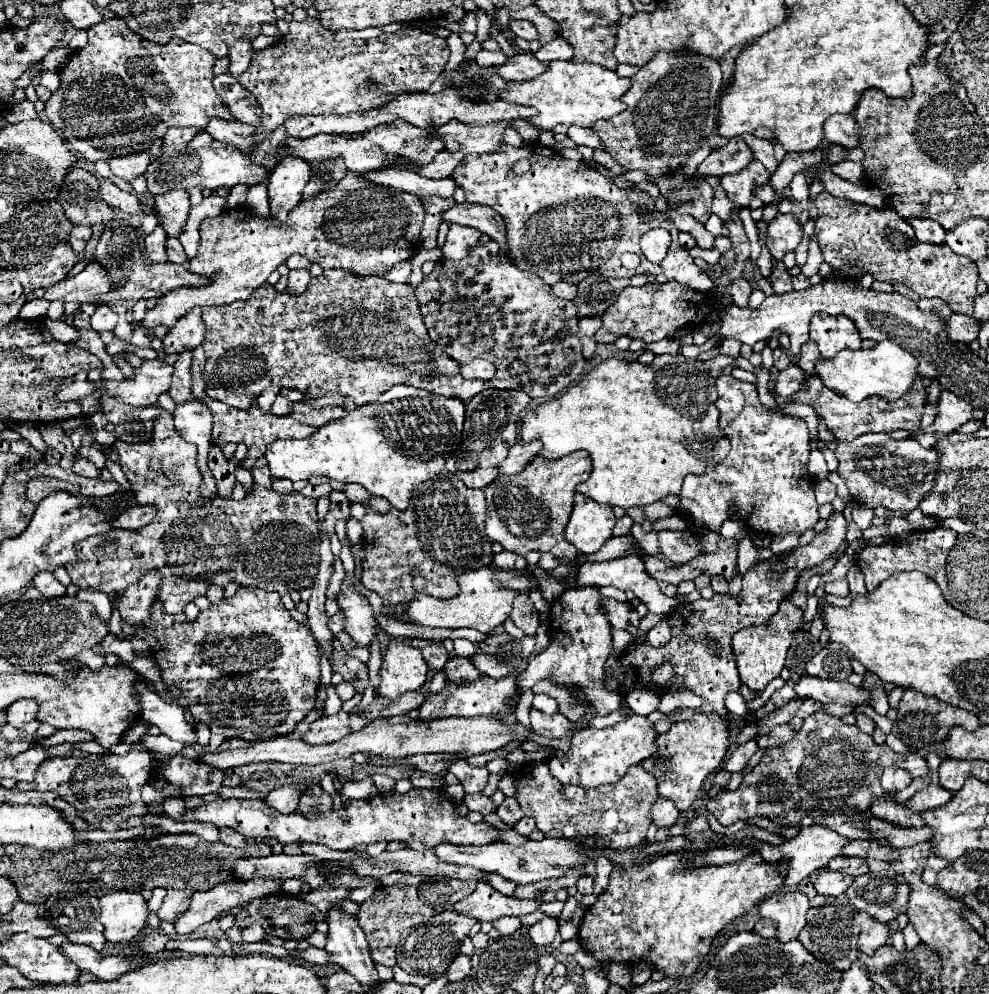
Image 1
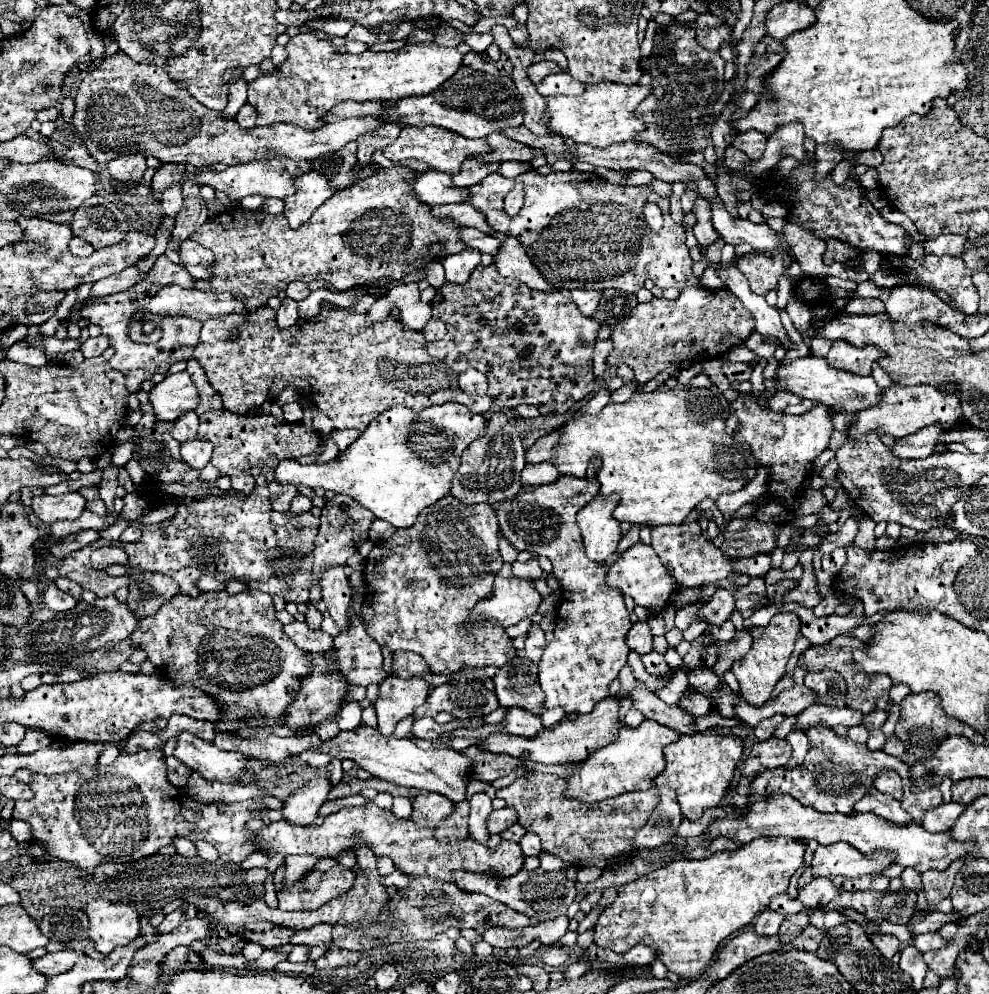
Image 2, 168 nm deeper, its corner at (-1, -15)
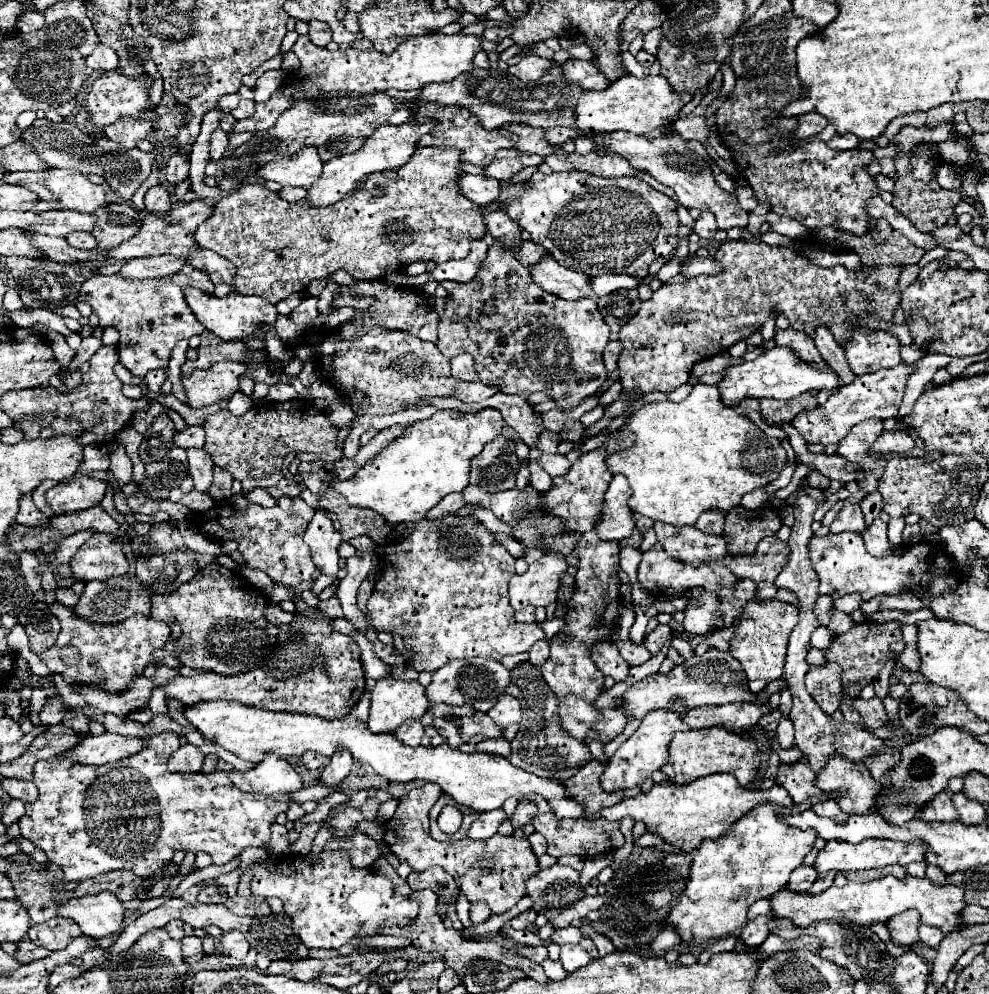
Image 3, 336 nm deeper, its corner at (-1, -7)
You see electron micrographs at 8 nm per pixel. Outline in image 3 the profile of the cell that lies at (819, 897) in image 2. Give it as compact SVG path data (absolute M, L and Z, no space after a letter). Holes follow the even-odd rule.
M802 864L802 866L798 866L798 868L790 874L788 888L790 888L792 892L806 892L806 890L814 884L816 876L818 876L818 872L816 872L814 868Z

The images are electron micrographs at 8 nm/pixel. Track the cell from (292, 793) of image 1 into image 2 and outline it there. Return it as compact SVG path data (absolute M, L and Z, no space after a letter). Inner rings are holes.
M328 776L314 778L306 786L298 788L292 796L288 796L288 800L282 806L284 820L290 824L300 824L300 826L314 824L314 820L318 818L318 810L326 802L330 788L332 784Z

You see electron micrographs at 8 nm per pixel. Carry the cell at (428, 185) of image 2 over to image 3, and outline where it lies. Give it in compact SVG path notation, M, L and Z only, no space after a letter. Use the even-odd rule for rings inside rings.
M462 174L458 178L458 188L460 192L470 198L472 202L486 206L498 200L500 196L500 182L488 176L472 176L472 174Z

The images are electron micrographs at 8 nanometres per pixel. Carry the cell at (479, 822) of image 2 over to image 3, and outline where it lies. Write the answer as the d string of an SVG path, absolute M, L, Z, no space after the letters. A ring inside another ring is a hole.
M502 808L492 810L492 812L482 812L482 814L474 820L474 824L470 826L468 838L472 838L472 840L482 840L482 838L494 836L494 834L498 832L498 826L504 822L504 818L506 818L506 814L504 814Z

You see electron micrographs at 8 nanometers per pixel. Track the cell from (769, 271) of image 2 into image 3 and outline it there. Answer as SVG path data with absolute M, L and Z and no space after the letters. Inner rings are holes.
M726 240L718 250L720 250L720 264L722 264L724 272L712 274L712 276L688 278L688 280L676 282L676 284L664 284L660 290L656 290L656 292L652 294L650 300L642 302L638 314L636 314L628 324L622 326L622 330L620 330L620 342L624 344L624 350L622 350L620 360L618 360L618 376L620 376L620 382L622 382L622 394L626 394L626 398L642 398L642 396L648 394L648 392L672 392L672 390L678 388L680 384L688 382L690 370L692 370L692 366L694 366L696 362L700 362L700 360L704 360L704 358L710 358L710 356L714 356L714 354L718 354L718 352L728 350L728 348L734 346L738 340L746 340L750 334L754 334L756 330L762 328L762 324L770 318L770 312L784 314L784 316L790 320L790 328L794 328L794 330L798 330L798 332L804 332L804 334L808 334L810 338L814 336L814 330L816 330L818 326L826 326L826 328L832 332L832 336L836 338L836 342L838 342L840 346L844 346L846 340L848 340L848 336L852 336L852 332L856 332L856 330L860 330L860 328L862 328L862 330L870 330L870 332L876 332L876 330L880 330L880 322L894 324L894 312L896 312L896 308L898 308L898 304L900 304L900 296L898 296L900 268L894 268L894 266L876 266L876 268L874 268L874 266L862 266L860 270L848 270L848 268L844 268L844 266L820 268L820 266L816 266L814 262L810 262L806 256L796 254L796 252L792 252L792 250L786 248L786 246L768 246L768 244L764 244L764 242L744 242L744 240ZM850 316L866 318L866 322L856 324L856 326L850 328L850 326L846 324L846 320L848 320Z

